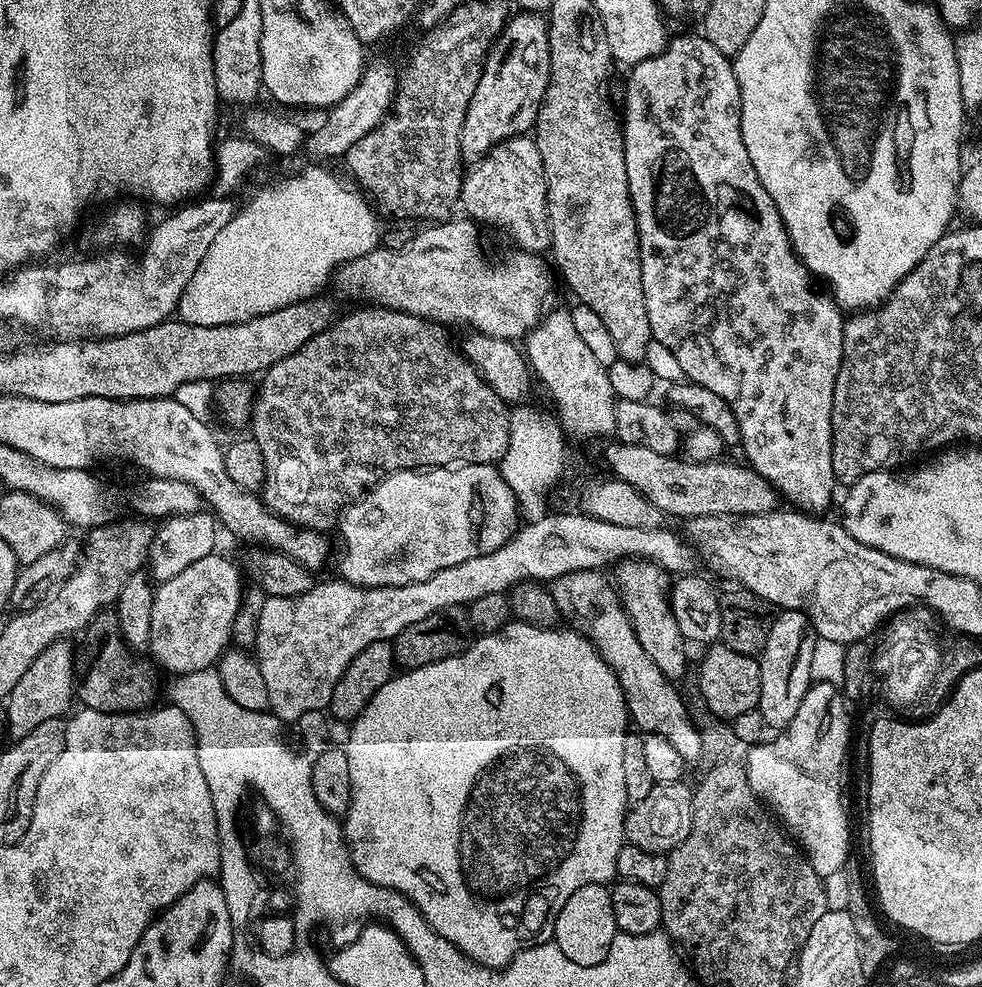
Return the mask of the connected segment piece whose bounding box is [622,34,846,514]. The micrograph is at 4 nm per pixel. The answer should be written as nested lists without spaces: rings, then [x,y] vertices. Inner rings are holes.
[[[703,34],[696,36],[676,36],[673,35],[668,41],[668,45],[654,58],[646,58],[646,62],[638,62],[631,65],[628,76],[628,85],[624,88],[624,116],[622,112],[622,131],[624,133],[624,157],[626,158],[626,178],[630,186],[630,198],[632,199],[632,209],[636,215],[636,228],[640,231],[640,265],[642,266],[642,294],[646,294],[646,314],[650,318],[650,330],[652,339],[657,344],[666,346],[678,358],[678,363],[682,366],[685,377],[689,381],[696,383],[698,386],[704,386],[707,390],[712,390],[719,397],[724,398],[733,411],[733,416],[737,419],[738,430],[740,431],[739,447],[744,448],[743,459],[749,468],[753,468],[770,486],[775,488],[781,497],[784,496],[789,500],[789,505],[795,506],[799,511],[805,514],[824,514],[832,504],[832,495],[838,489],[838,481],[834,474],[832,465],[832,391],[834,382],[838,378],[838,370],[842,362],[842,342],[844,341],[844,321],[845,313],[839,304],[836,303],[836,297],[831,291],[825,290],[818,283],[817,277],[808,271],[808,267],[797,258],[796,252],[792,249],[792,244],[788,241],[788,235],[784,229],[782,218],[778,214],[778,206],[774,206],[774,198],[766,194],[766,186],[758,182],[758,174],[754,170],[754,162],[750,162],[750,154],[746,154],[746,142],[742,142],[742,118],[740,117],[740,87],[733,61],[722,54],[722,50],[714,47],[714,42],[710,42]]]

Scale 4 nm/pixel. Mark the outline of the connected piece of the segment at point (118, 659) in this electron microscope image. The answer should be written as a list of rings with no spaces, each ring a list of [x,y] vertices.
[[[105,610],[96,613],[96,616],[88,624],[87,631],[92,632],[92,636],[85,638],[84,649],[81,652],[79,649],[78,652],[78,667],[74,672],[75,699],[83,707],[93,708],[99,712],[139,712],[155,705],[157,703],[156,691],[160,688],[159,682],[156,681],[157,669],[151,659],[135,660],[132,657],[135,656],[133,649],[124,643],[118,631],[115,611]]]

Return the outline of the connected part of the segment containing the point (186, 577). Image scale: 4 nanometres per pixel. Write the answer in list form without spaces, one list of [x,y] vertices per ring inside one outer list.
[[[219,554],[198,558],[182,574],[163,581],[152,593],[147,646],[151,659],[171,674],[213,667],[229,647],[244,590],[239,570]]]

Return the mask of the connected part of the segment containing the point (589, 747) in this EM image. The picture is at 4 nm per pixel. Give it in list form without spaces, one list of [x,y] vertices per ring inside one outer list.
[[[509,622],[498,632],[491,632],[488,636],[476,638],[476,641],[461,656],[448,656],[445,660],[436,658],[433,659],[431,664],[421,668],[404,670],[393,675],[392,679],[386,682],[386,686],[382,686],[374,694],[374,698],[370,698],[370,702],[364,707],[363,717],[351,721],[351,727],[349,728],[353,728],[348,732],[348,744],[343,745],[346,758],[350,762],[352,797],[350,798],[350,810],[342,817],[342,827],[344,829],[344,842],[348,846],[352,856],[352,864],[358,870],[358,874],[362,874],[362,878],[366,878],[378,886],[393,888],[394,891],[401,892],[424,915],[428,925],[439,936],[446,938],[446,942],[450,942],[458,950],[462,950],[462,954],[466,954],[471,960],[481,964],[484,968],[505,968],[522,949],[529,947],[529,945],[549,943],[553,939],[555,920],[559,916],[559,911],[566,905],[567,899],[576,890],[581,890],[582,886],[587,884],[607,885],[616,876],[618,854],[626,843],[624,838],[624,813],[629,807],[629,802],[626,798],[626,777],[622,775],[622,750],[626,746],[626,738],[630,731],[630,717],[624,701],[624,692],[620,688],[618,678],[610,670],[610,666],[606,666],[606,662],[589,640],[575,630],[560,631],[559,627],[539,628],[529,624]]]

